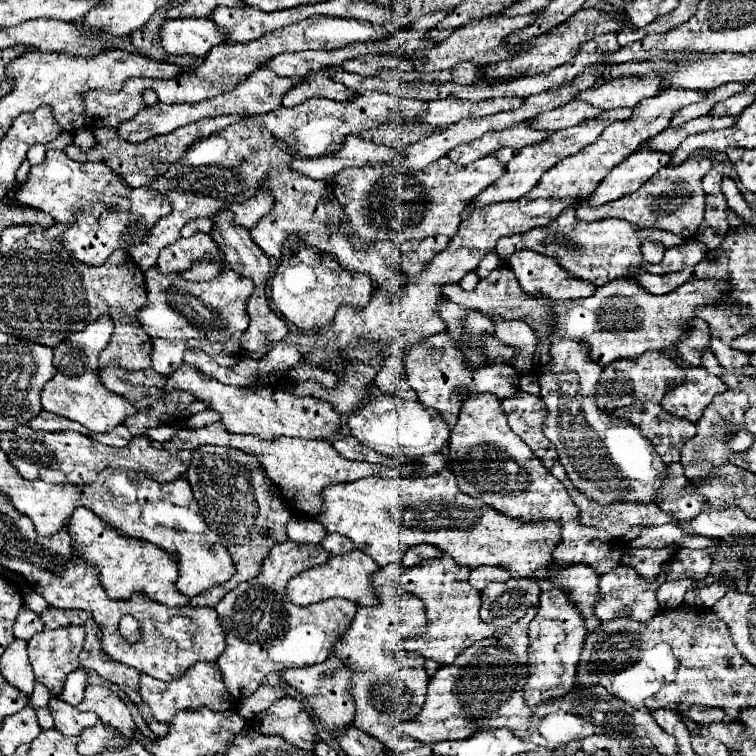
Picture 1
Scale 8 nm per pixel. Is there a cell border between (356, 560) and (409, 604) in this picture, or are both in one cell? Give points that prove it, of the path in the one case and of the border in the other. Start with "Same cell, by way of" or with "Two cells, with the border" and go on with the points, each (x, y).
Two cells, with the border (358, 607), (374, 607), (378, 605), (379, 598), (376, 587), (373, 583), (373, 575), (377, 573), (377, 571), (380, 571), (380, 568)

